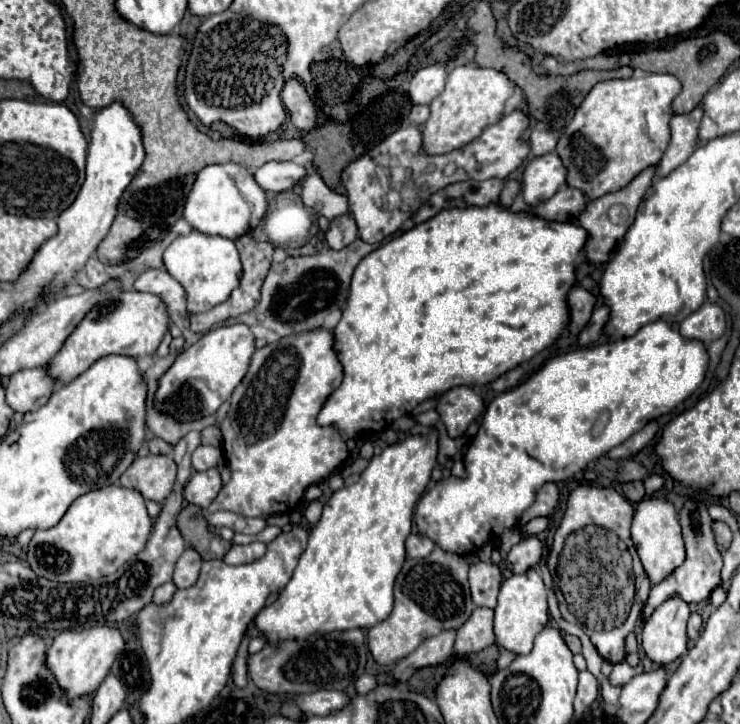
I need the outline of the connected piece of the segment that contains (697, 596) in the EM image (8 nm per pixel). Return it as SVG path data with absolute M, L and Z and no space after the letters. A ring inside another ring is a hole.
M685 500L681 512L679 512L679 524L683 528L683 538L685 538L685 550L687 550L687 558L685 562L675 568L665 580L661 580L659 584L655 584L651 588L649 600L645 604L645 618L667 598L671 596L679 596L685 602L703 602L709 598L709 594L713 592L713 588L721 582L719 572L723 566L721 560L721 552L717 550L717 542L715 542L715 532L713 532L713 518L707 512L705 502L695 502L695 500Z

